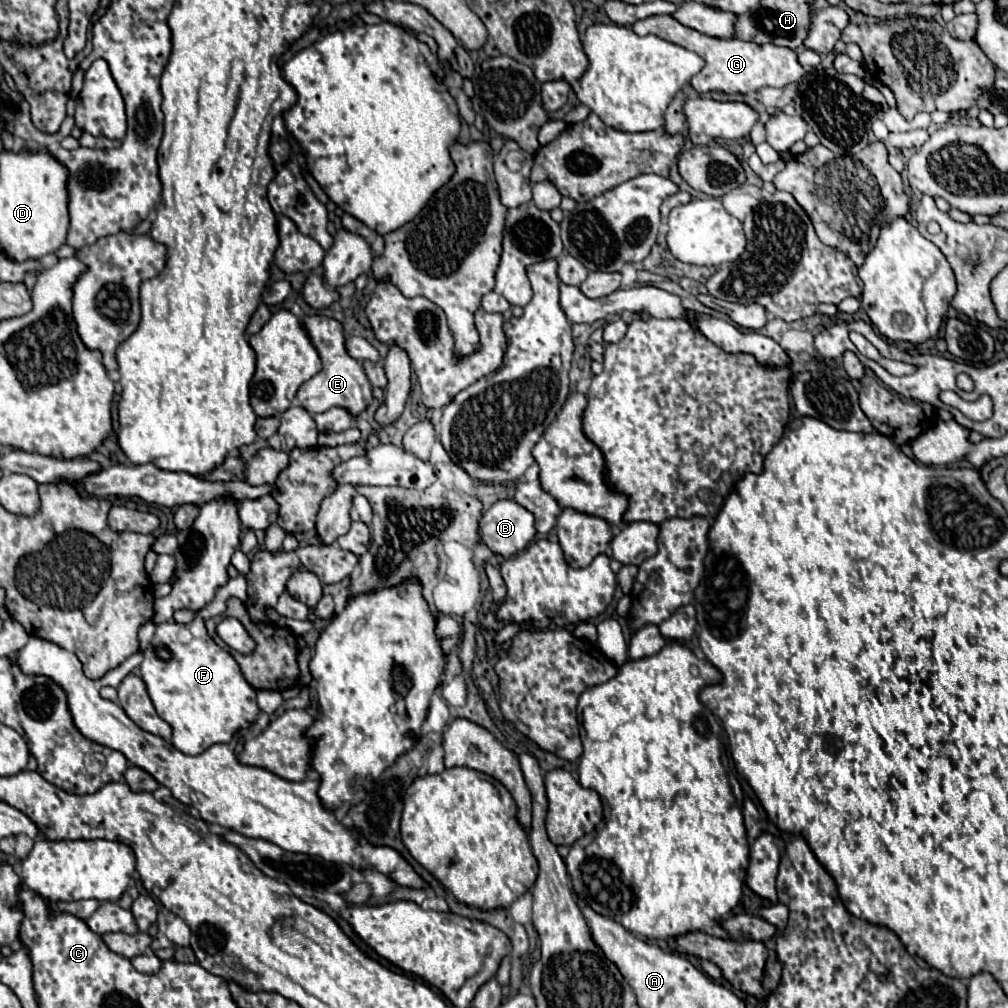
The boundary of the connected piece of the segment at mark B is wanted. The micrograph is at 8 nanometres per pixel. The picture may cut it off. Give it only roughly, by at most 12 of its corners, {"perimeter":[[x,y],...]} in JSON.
{"perimeter":[[498,500],[480,520],[482,542],[498,556],[524,550],[534,516]]}

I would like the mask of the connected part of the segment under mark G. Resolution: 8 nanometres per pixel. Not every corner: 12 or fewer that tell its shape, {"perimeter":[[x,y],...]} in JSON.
{"perimeter":[[672,16],[638,20],[696,52],[698,94],[784,88],[806,74],[798,54],[774,44],[714,38]]}

